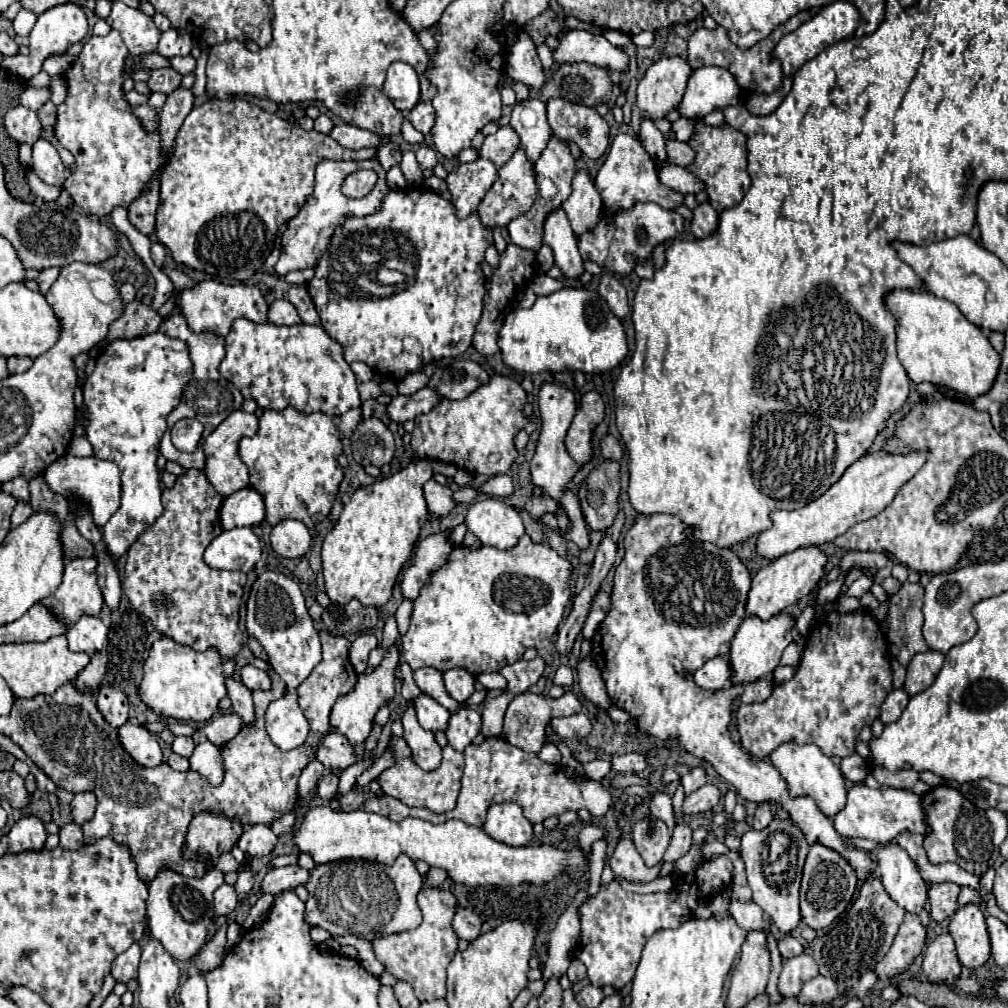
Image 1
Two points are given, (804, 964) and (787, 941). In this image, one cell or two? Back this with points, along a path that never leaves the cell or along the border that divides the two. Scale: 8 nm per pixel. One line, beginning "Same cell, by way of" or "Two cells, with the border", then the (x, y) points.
Two cells, with the border (786, 960), (790, 959), (791, 957), (796, 957), (797, 955), (802, 955), (806, 950)

